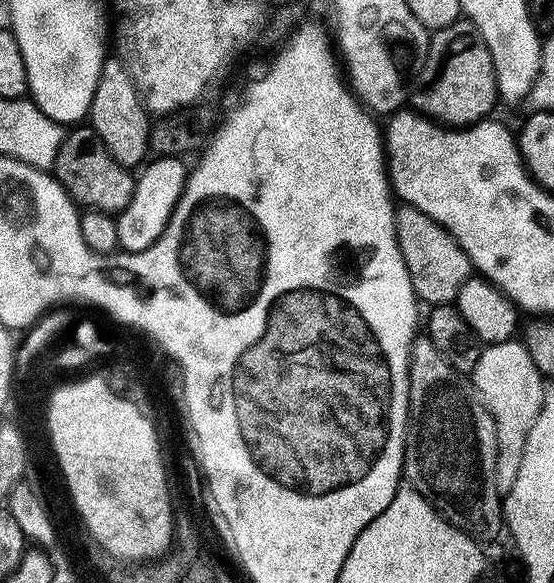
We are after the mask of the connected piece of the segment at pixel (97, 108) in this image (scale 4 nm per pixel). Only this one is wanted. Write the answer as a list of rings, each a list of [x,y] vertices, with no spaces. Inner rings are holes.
[[[115,59],[104,61],[103,78],[97,83],[95,102],[91,104],[89,121],[95,134],[103,140],[109,155],[113,155],[118,165],[131,167],[133,155],[142,155],[137,159],[145,159],[148,156],[149,124],[147,125],[147,120],[149,120],[149,114],[143,99],[136,91],[131,78],[125,75],[122,64]]]

